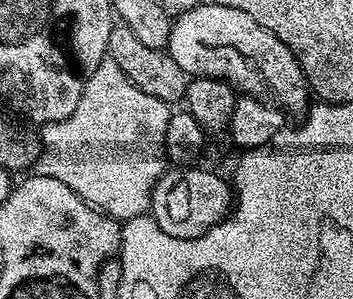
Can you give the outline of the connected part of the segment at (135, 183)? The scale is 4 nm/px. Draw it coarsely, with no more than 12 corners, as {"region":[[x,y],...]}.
{"region":[[107,59],[34,173],[123,223],[166,171],[170,105]]}

